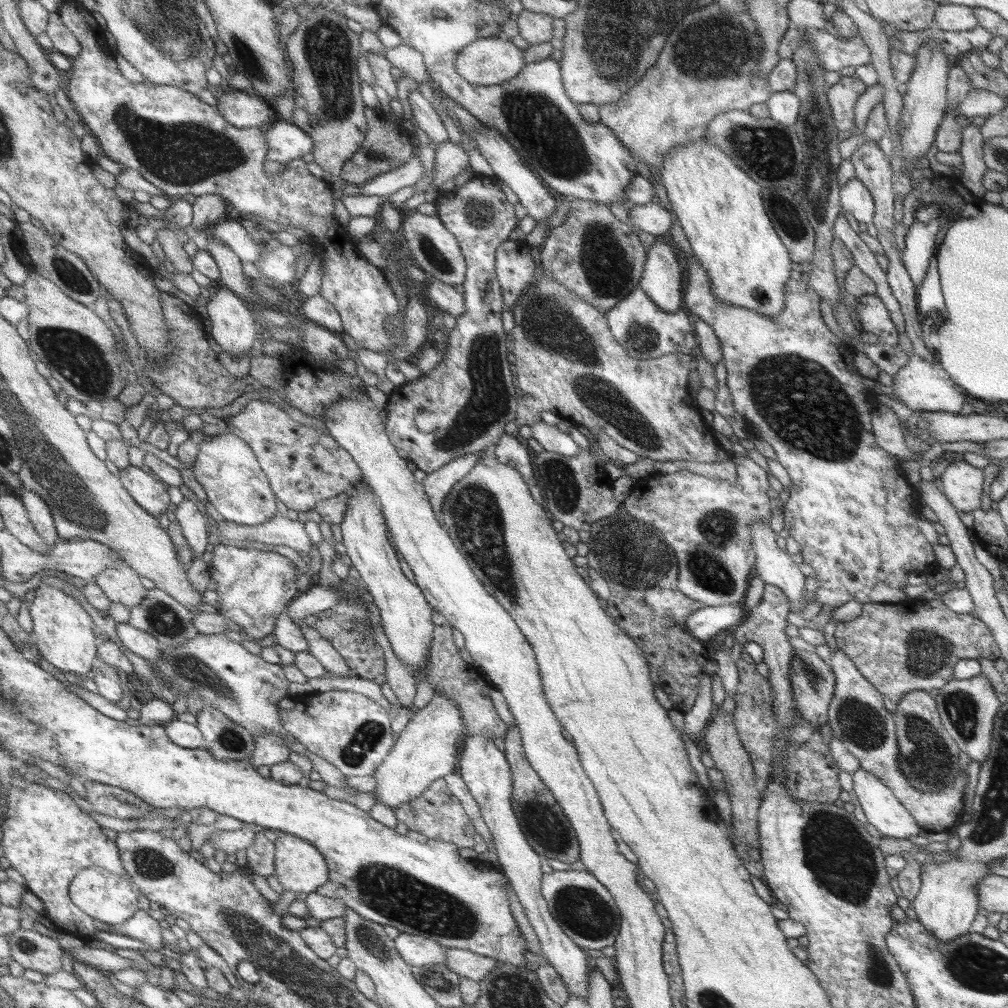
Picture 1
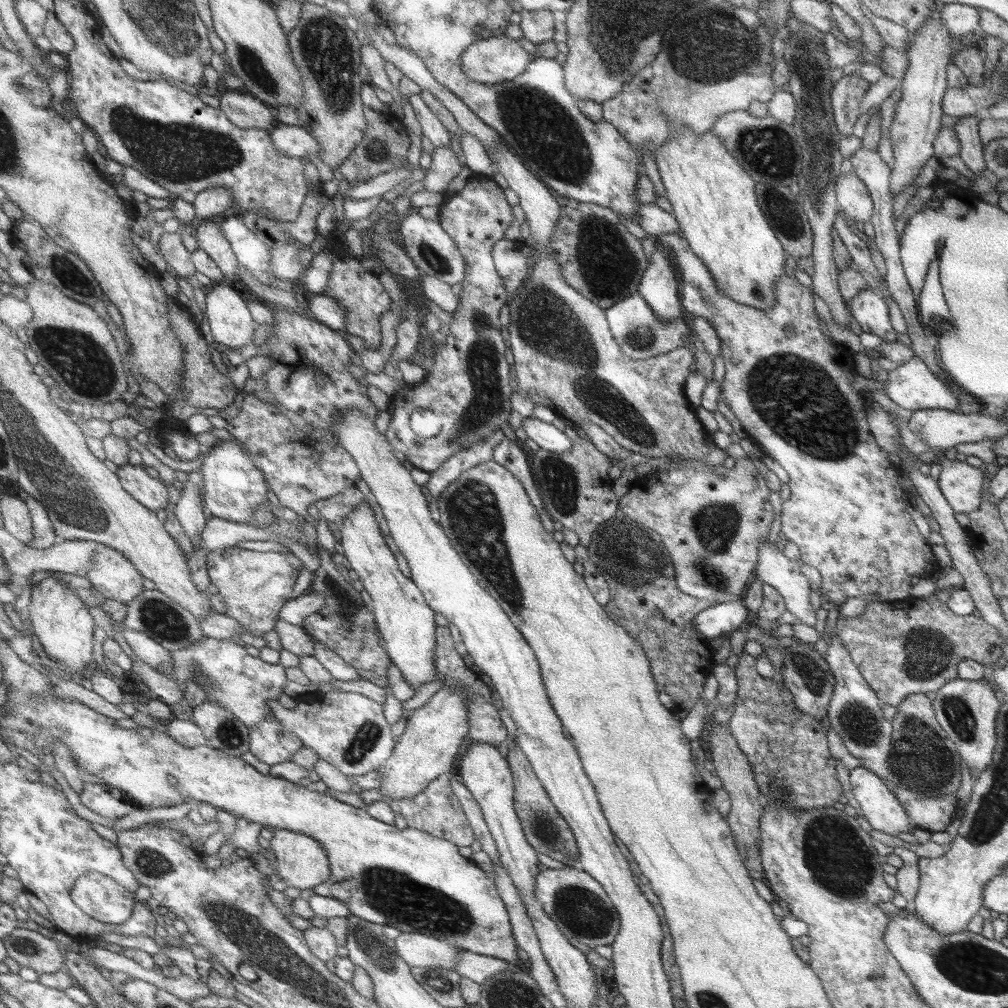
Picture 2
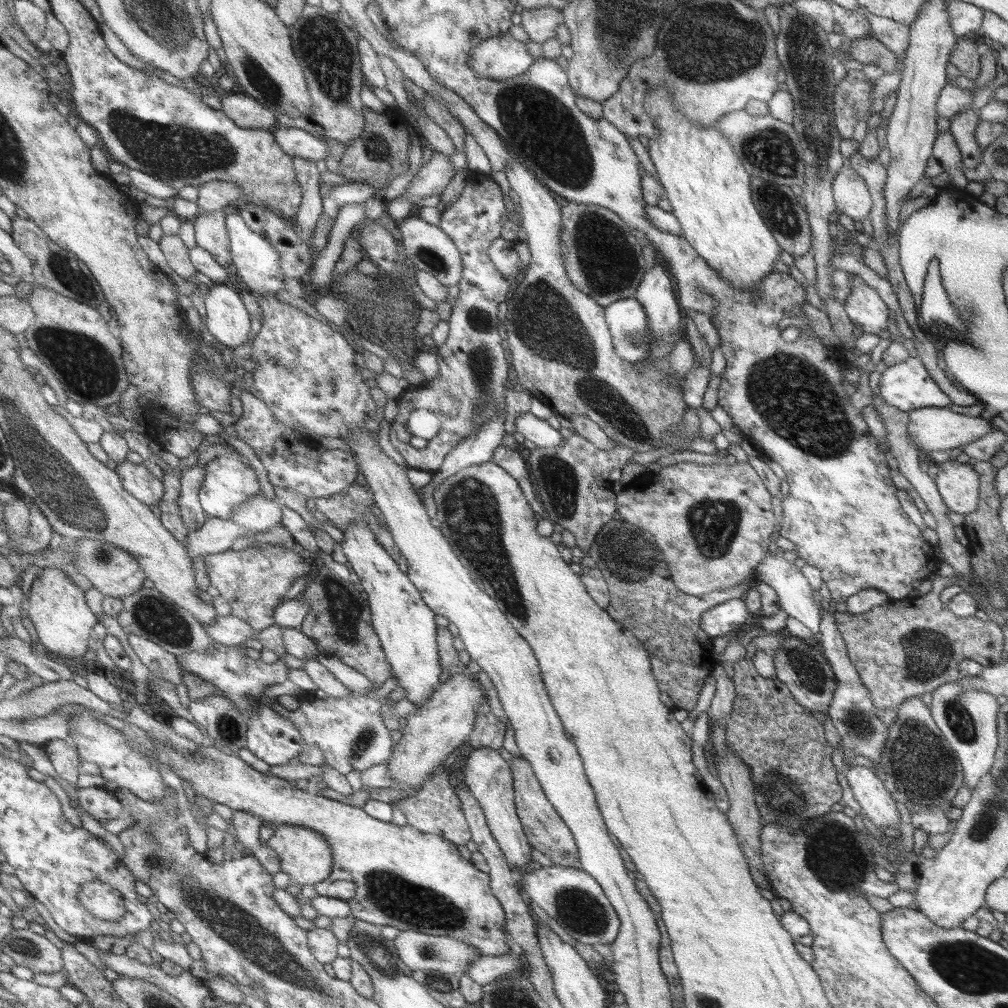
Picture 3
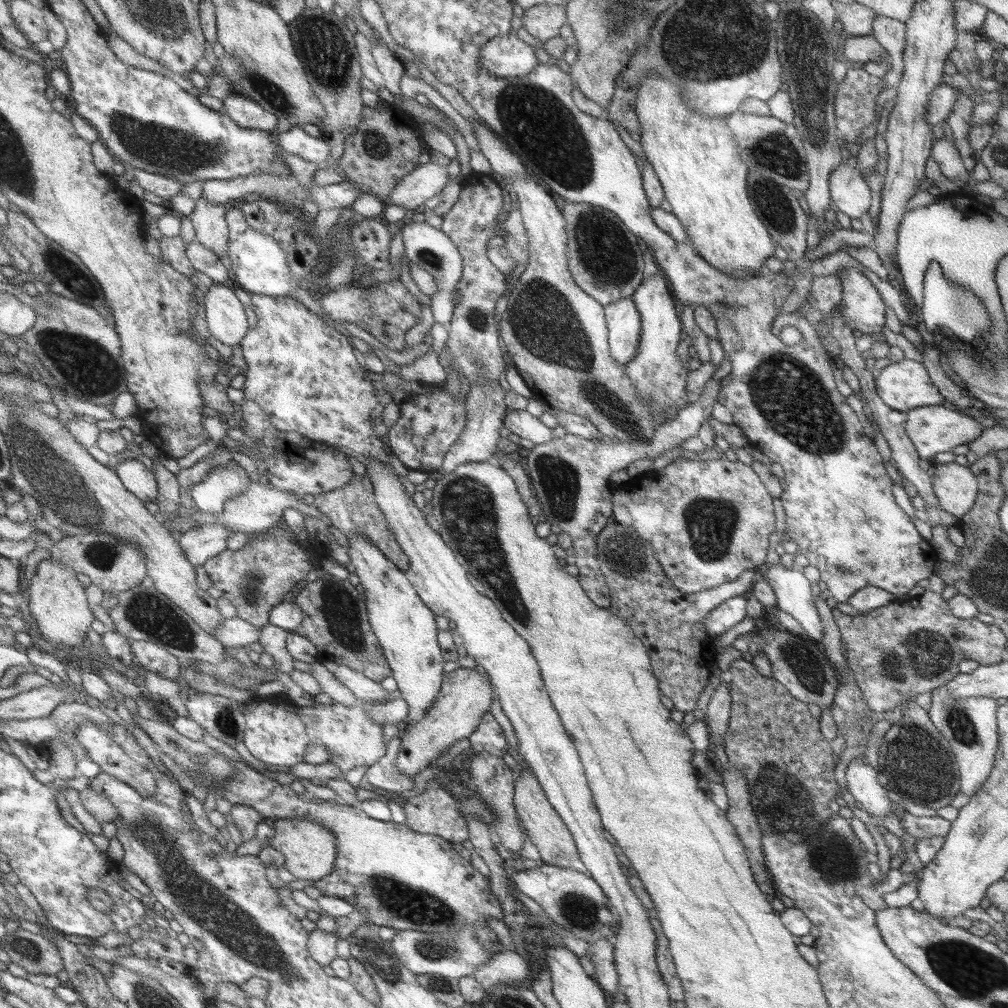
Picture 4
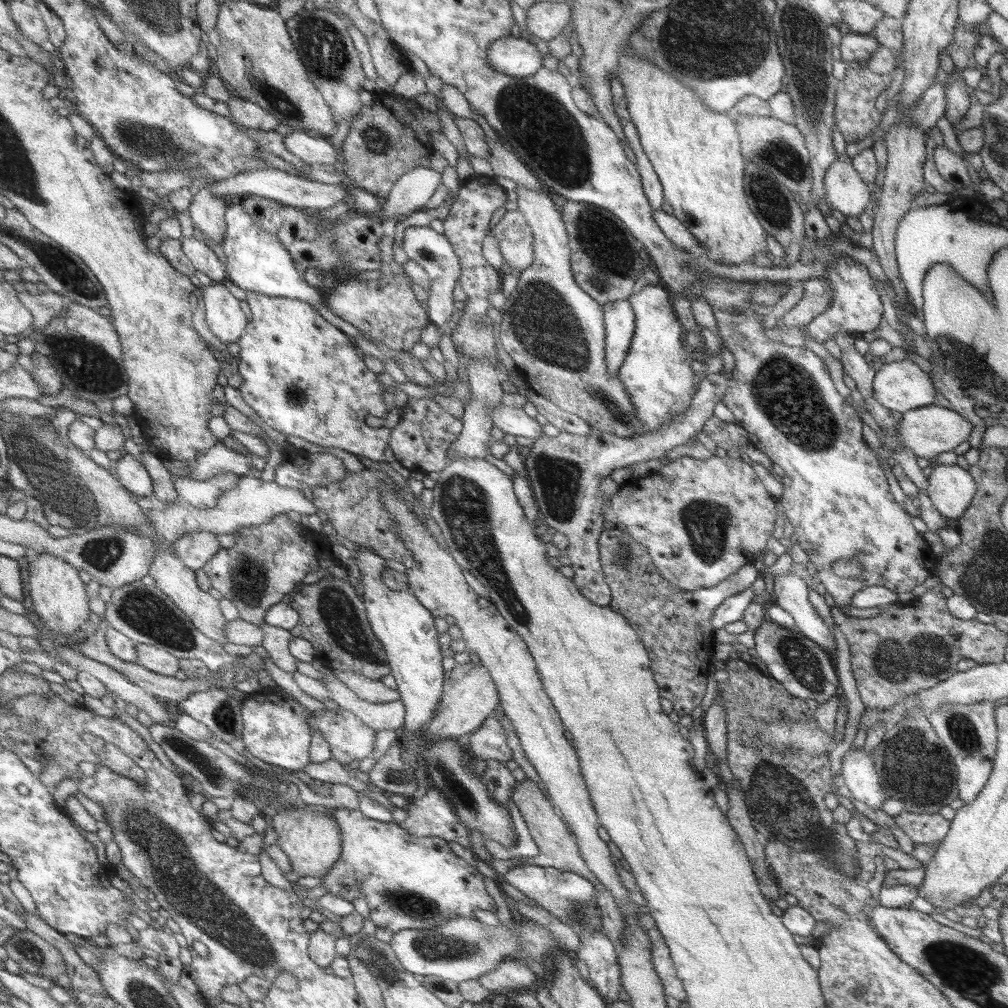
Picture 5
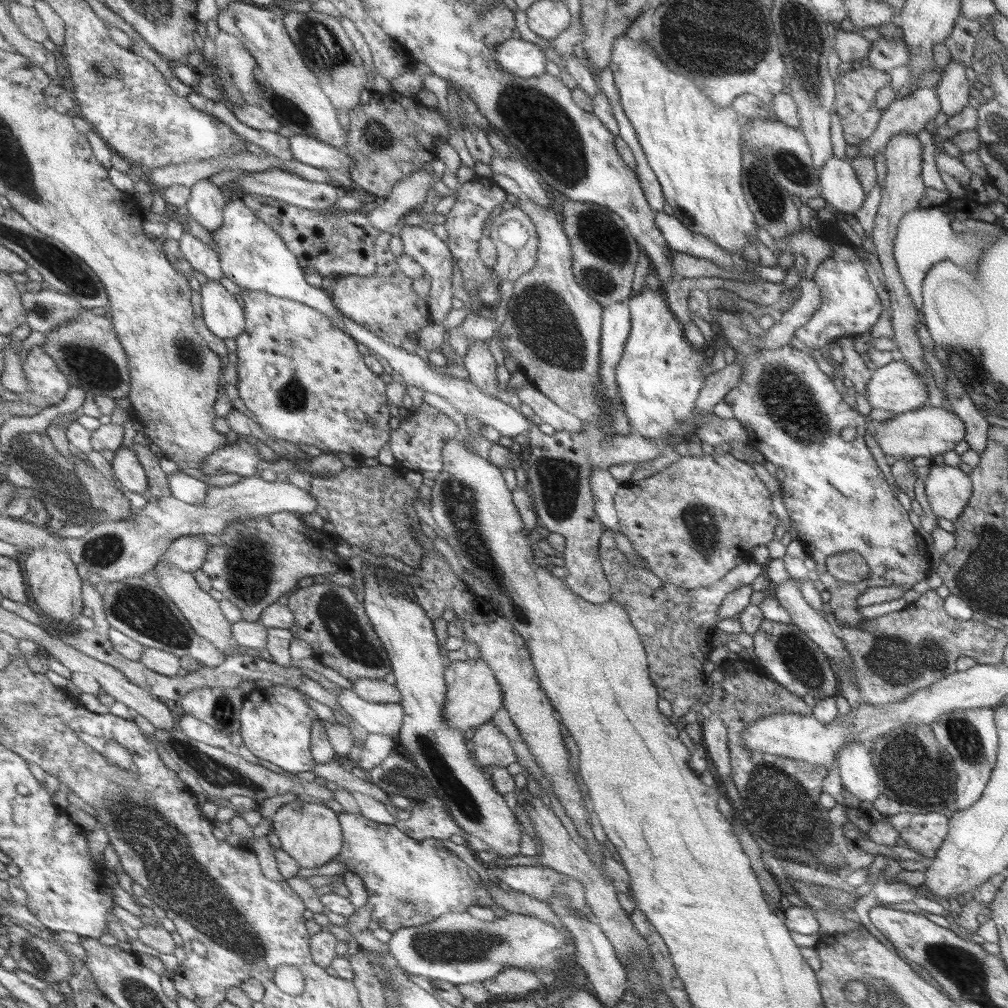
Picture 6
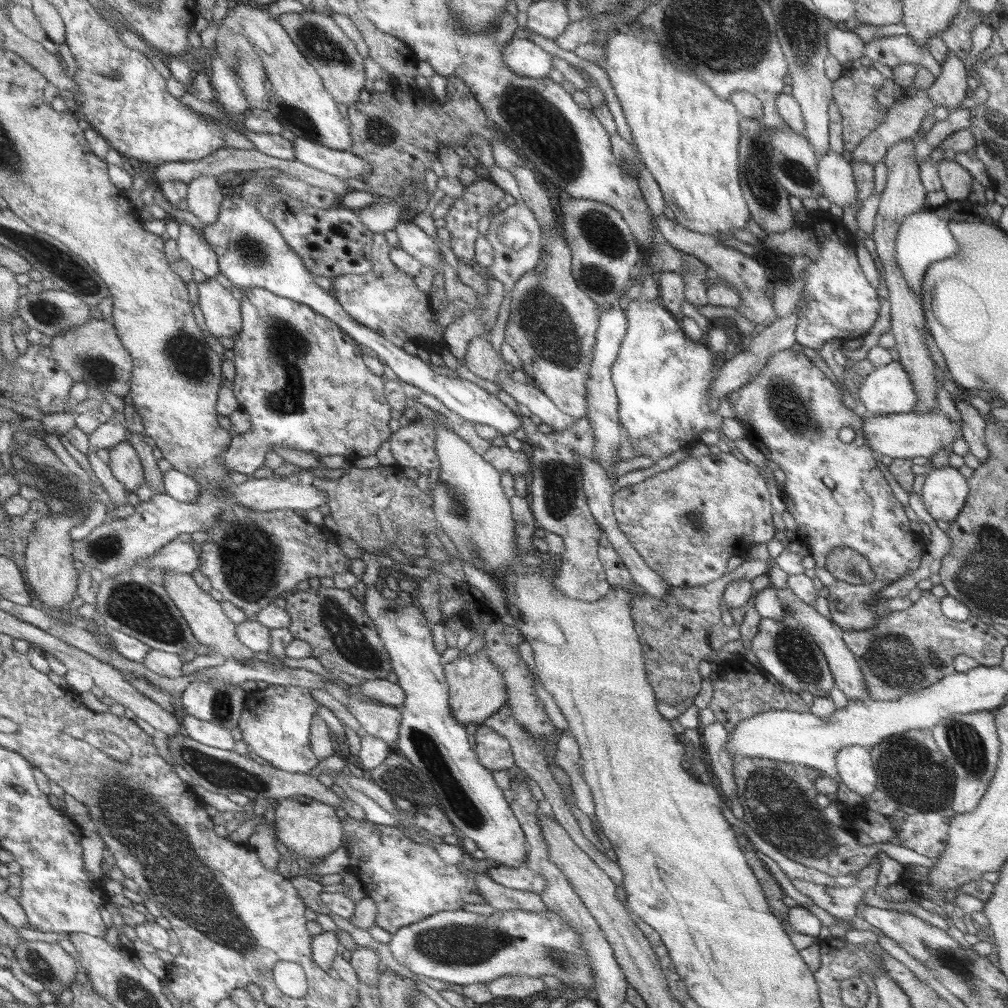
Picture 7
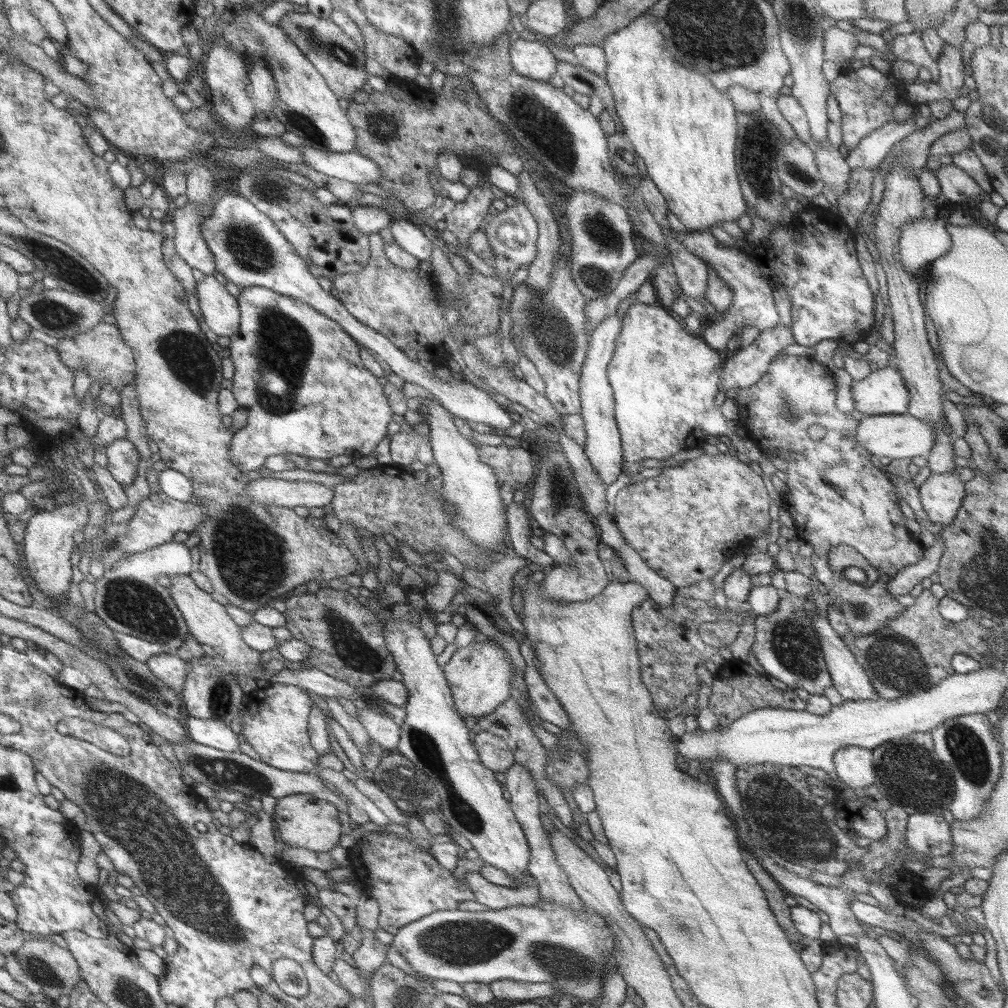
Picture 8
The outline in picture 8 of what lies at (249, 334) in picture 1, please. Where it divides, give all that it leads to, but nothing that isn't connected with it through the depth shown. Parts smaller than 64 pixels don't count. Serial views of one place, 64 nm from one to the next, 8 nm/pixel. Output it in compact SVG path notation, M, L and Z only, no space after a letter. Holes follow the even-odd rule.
M207 275L198 282L196 292L204 322L216 336L230 337L239 332L240 302L225 288L225 284L215 276Z

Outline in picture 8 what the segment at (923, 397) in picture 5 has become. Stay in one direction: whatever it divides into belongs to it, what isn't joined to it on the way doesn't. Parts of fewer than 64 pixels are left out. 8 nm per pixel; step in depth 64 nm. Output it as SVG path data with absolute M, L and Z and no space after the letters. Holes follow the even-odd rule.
M885 365L850 385L853 406L863 415L903 414L908 394L894 366Z

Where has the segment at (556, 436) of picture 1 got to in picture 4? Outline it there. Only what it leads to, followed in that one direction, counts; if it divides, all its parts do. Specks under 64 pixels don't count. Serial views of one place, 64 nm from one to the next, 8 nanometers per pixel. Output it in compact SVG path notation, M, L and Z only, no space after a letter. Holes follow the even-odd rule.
M506 409L503 419L501 419L501 426L508 428L511 433L517 434L519 438L533 442L533 444L543 444L554 437L550 428L541 424L538 418L528 414L525 409L510 411Z

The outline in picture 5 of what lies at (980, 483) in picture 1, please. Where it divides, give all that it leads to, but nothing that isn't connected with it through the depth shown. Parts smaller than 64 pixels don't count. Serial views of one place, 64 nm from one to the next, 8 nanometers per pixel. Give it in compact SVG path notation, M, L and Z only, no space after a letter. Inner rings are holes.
M932 464L927 479L928 494L931 504L947 519L957 519L973 498L975 483L968 473L958 465Z

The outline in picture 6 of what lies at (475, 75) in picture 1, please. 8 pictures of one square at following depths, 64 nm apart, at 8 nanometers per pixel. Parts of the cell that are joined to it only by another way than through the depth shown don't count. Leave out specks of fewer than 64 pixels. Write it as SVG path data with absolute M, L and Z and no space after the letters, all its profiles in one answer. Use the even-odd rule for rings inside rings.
M508 38L495 48L495 59L501 69L517 78L536 78L545 72L546 59L540 46Z

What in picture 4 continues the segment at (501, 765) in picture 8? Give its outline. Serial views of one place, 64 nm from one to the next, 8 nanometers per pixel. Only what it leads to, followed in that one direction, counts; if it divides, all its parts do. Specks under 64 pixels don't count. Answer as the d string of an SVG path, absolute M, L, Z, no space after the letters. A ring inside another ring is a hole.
M489 712L483 714L475 732L468 740L475 756L477 754L491 754L501 758L501 754L505 752L505 738L503 738L497 722L489 716Z

